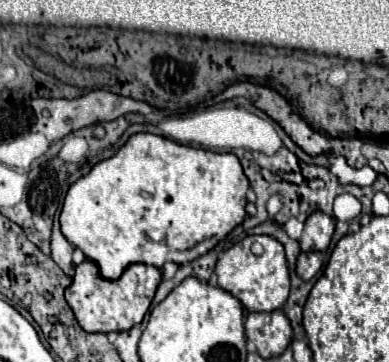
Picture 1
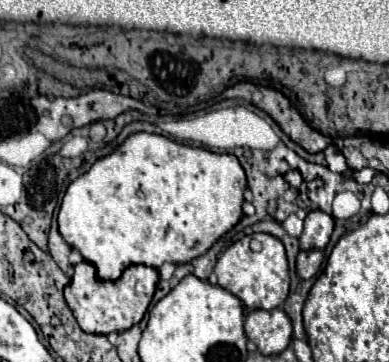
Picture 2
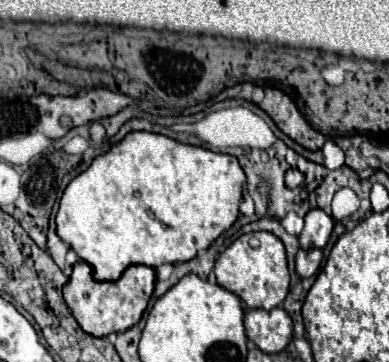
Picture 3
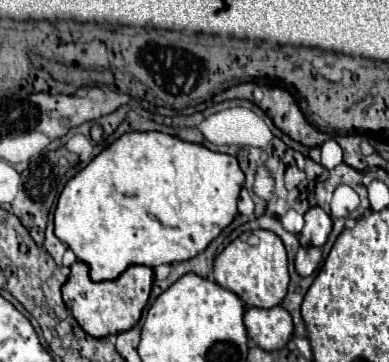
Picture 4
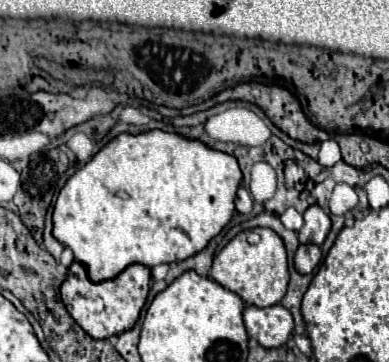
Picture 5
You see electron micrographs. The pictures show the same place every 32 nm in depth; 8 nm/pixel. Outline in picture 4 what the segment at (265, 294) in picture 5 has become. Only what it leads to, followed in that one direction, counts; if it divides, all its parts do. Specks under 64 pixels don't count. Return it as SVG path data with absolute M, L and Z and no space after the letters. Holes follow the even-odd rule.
M255 230L249 233L242 233L242 236L238 236L234 242L230 242L214 260L214 278L216 282L234 292L236 296L240 296L244 300L246 306L250 308L274 308L278 304L282 304L282 300L286 298L286 292L288 292L288 282L290 282L290 276L288 276L288 262L286 262L286 249L282 240L270 232L270 230ZM254 234L257 236L257 245L252 245L248 242L249 237Z

